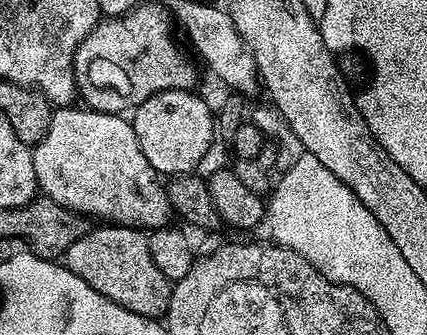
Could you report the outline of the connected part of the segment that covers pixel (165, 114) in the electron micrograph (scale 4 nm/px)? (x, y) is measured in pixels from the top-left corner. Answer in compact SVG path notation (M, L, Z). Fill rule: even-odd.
M192 90L165 91L139 104L132 112L131 122L139 149L158 176L176 177L196 172L209 146L214 145L214 116L214 108L209 108Z

